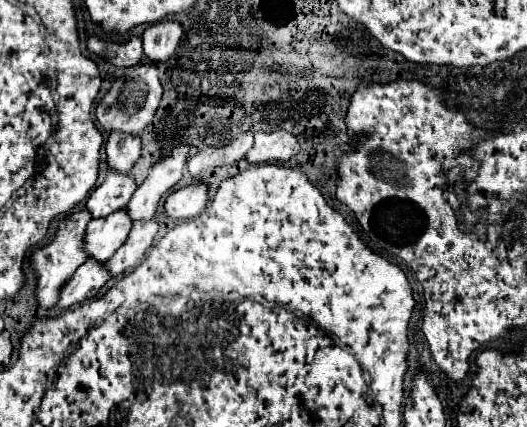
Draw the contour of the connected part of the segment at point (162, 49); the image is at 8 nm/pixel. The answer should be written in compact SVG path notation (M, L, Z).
M161 21L149 25L141 37L145 57L153 63L165 63L169 57L173 57L181 37L183 29L177 21Z

